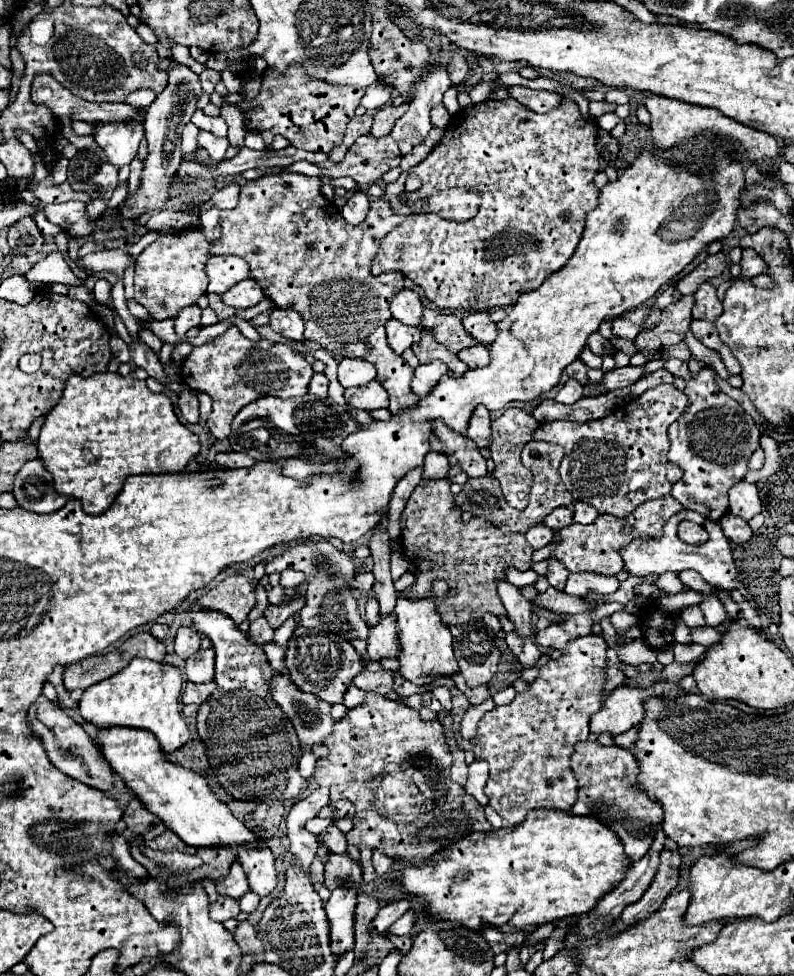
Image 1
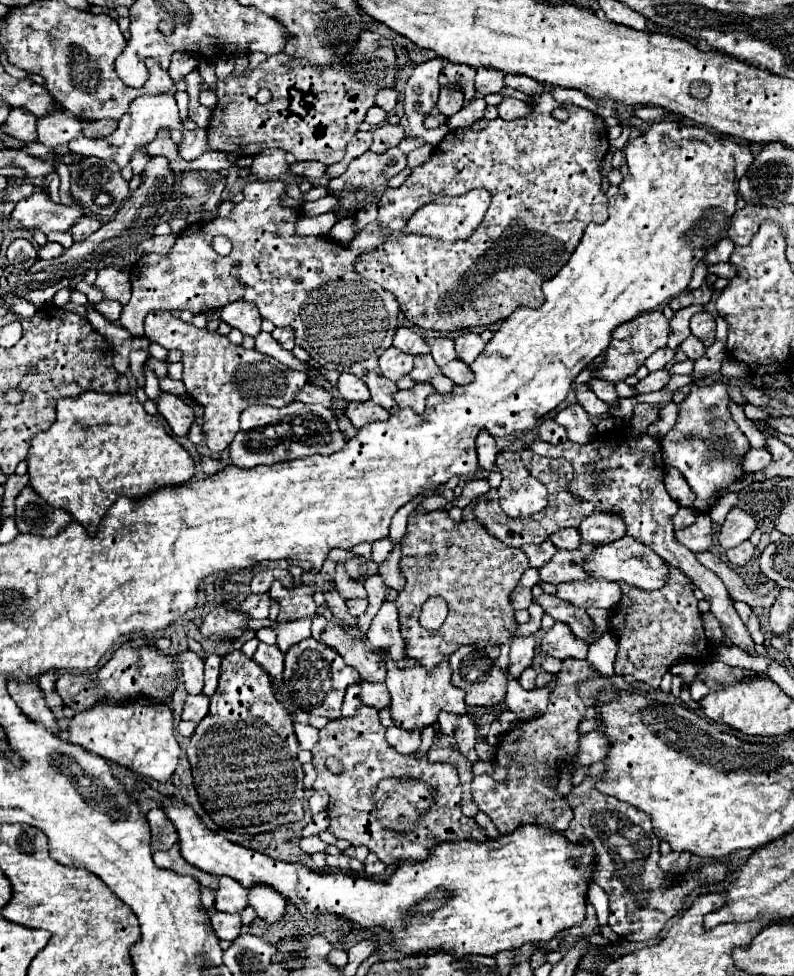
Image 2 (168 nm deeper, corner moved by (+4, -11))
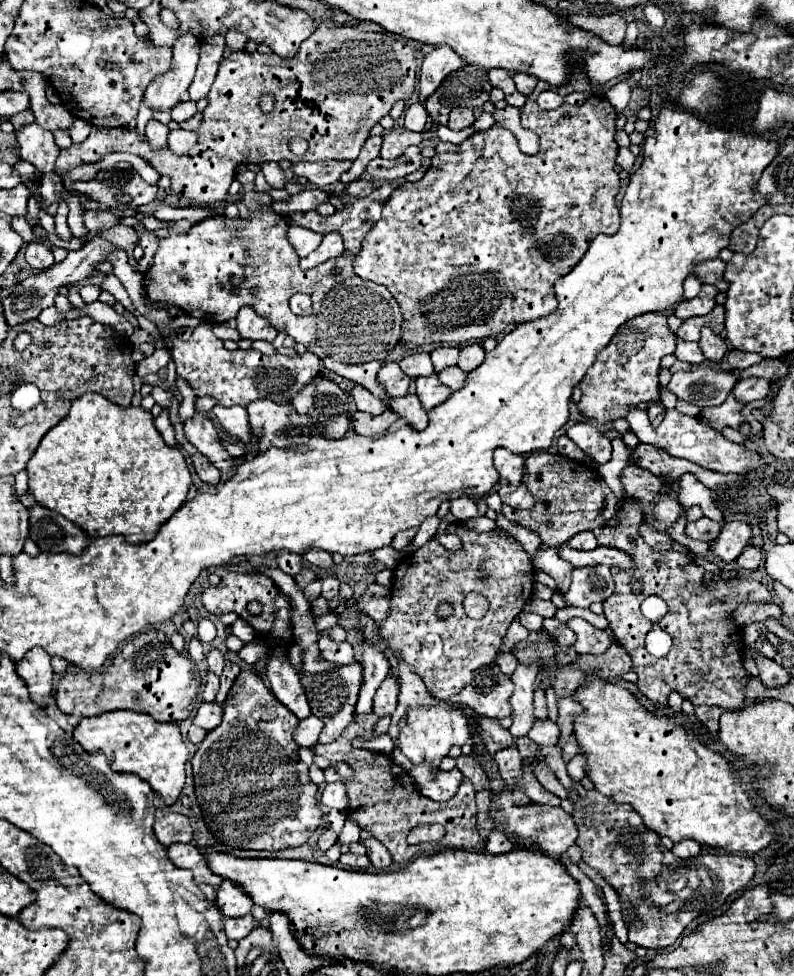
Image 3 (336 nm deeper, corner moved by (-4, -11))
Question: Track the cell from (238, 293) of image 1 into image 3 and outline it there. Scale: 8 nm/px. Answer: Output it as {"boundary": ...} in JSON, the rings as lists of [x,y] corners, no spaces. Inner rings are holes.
{"boundary":[[[244,306],[238,316],[236,316],[236,322],[238,322],[238,332],[242,338],[248,338],[248,340],[266,340],[266,342],[272,342],[278,334],[276,328],[270,326],[270,322],[262,316],[258,316],[252,308]]]}

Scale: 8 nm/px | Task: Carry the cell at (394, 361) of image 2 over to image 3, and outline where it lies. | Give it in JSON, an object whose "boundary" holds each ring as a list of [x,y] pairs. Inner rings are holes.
{"boundary":[[[396,362],[384,364],[380,368],[380,372],[378,372],[378,380],[384,386],[388,398],[406,396],[406,390],[408,390],[408,384],[410,384],[410,376],[406,376]]]}

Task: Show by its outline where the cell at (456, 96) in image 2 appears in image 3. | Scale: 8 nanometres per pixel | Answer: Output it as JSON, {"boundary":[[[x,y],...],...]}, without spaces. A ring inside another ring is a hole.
{"boundary":[[[454,108],[450,112],[450,120],[448,120],[448,128],[450,130],[464,130],[468,126],[474,124],[474,112],[470,108]]]}

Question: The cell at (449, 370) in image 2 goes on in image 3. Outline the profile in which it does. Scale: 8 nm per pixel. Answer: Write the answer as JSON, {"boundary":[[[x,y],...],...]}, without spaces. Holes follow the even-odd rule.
{"boundary":[[[448,366],[448,368],[444,368],[444,370],[438,374],[438,378],[442,380],[444,386],[448,386],[448,388],[452,388],[452,390],[458,390],[458,388],[462,388],[464,382],[466,382],[466,372],[462,372],[458,366]]]}

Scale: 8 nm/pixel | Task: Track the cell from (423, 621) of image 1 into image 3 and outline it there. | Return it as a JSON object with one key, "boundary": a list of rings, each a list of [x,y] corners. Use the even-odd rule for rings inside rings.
{"boundary":[[[438,702],[432,708],[426,706],[418,706],[418,708],[410,708],[408,712],[408,724],[400,730],[396,748],[402,750],[402,754],[406,754],[406,758],[412,764],[422,764],[428,762],[428,766],[434,770],[432,774],[436,774],[440,770],[440,762],[442,758],[448,756],[452,746],[464,746],[470,738],[470,724],[466,720],[466,716],[462,714],[462,710],[448,706],[446,702]]]}

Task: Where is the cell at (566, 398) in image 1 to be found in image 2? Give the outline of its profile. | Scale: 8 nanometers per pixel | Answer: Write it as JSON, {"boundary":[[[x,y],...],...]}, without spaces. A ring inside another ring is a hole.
{"boundary":[[[570,404],[570,406],[562,408],[556,416],[556,422],[566,428],[568,438],[572,442],[586,444],[592,440],[592,436],[596,436],[596,426],[580,404]]]}

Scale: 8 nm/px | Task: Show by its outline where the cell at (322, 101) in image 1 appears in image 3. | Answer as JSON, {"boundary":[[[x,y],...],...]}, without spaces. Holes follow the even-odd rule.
{"boundary":[[[322,22],[318,30],[300,44],[292,58],[282,58],[272,52],[252,54],[246,50],[224,56],[208,92],[208,106],[202,112],[200,128],[196,130],[198,144],[190,152],[178,156],[168,146],[156,152],[138,130],[92,128],[86,142],[72,144],[60,152],[54,172],[64,176],[68,170],[98,162],[106,154],[130,152],[152,164],[160,176],[168,176],[178,196],[194,200],[196,204],[214,206],[226,198],[238,164],[264,164],[284,158],[290,162],[328,158],[354,160],[370,136],[370,128],[390,112],[394,102],[410,100],[414,90],[416,58],[412,46],[386,32],[364,32],[342,26],[340,22]],[[264,94],[276,96],[276,106],[270,114],[258,108],[258,100]],[[340,102],[358,102],[358,106],[354,108],[352,104]],[[348,122],[354,124],[348,126]],[[294,136],[308,142],[304,156],[290,152],[288,140]]]}

